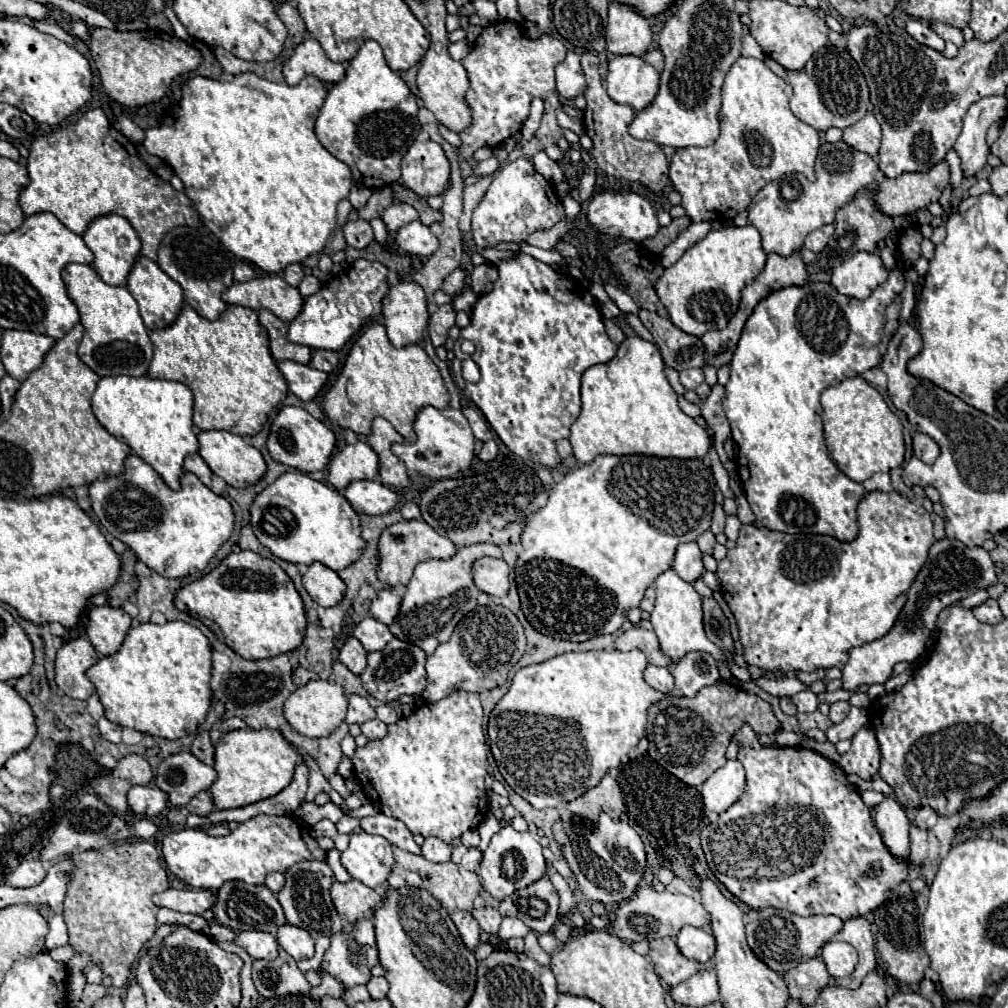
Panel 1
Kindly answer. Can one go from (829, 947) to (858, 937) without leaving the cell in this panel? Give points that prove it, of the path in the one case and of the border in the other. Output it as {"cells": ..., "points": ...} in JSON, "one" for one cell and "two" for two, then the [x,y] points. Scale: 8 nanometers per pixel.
{"cells":"two","points":[[831,979],[848,977],[856,969],[859,962],[859,954],[854,946],[848,944],[848,942],[834,939]]}

